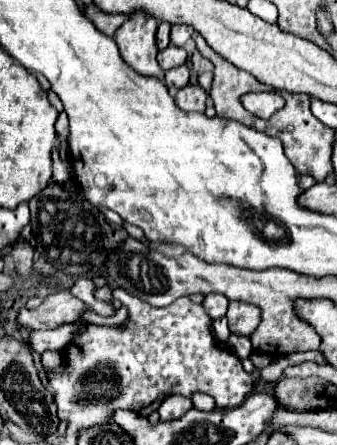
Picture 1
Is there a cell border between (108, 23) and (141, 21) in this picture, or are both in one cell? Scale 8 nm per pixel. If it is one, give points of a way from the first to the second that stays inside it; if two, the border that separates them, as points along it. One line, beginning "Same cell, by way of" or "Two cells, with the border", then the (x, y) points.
Two cells, with the border (113, 37), (116, 33), (116, 30), (118, 30), (118, 28), (120, 28), (120, 26), (127, 20), (127, 15)

